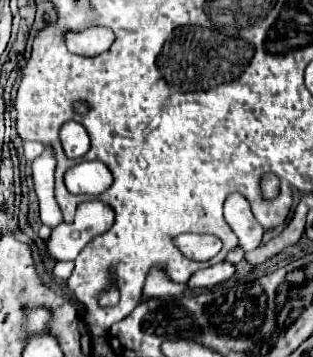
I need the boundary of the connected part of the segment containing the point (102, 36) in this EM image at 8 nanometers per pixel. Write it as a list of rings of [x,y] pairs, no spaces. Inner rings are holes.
[[[103,26],[86,28],[84,32],[68,32],[66,46],[74,54],[100,54],[108,50],[115,39],[113,32]]]

